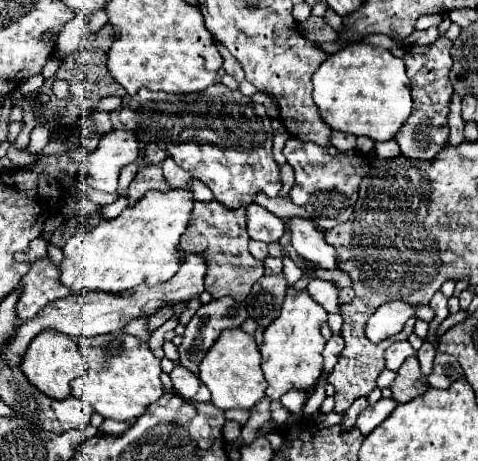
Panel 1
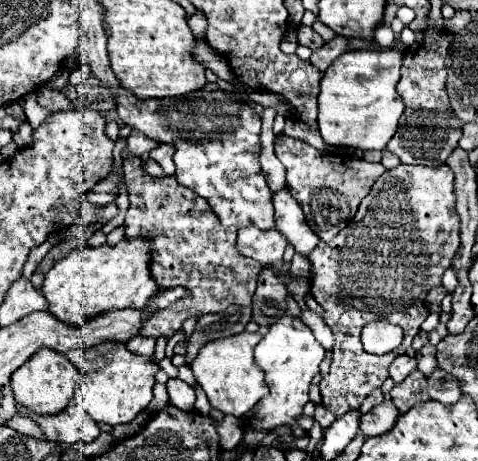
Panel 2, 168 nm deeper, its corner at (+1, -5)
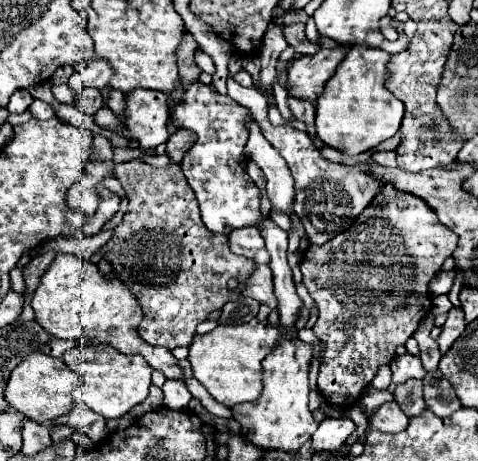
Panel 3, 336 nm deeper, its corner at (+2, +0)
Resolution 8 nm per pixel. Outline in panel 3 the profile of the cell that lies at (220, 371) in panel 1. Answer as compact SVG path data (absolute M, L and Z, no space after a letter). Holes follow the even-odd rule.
M252 319L244 325L216 327L210 333L194 335L190 345L190 363L194 377L206 387L206 391L222 405L234 407L238 403L254 401L262 393L262 359L276 345L280 331L268 327L266 321Z

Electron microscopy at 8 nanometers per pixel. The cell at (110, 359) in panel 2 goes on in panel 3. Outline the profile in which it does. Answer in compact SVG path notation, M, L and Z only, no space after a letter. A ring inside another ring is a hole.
M96 343L96 345L76 345L62 355L64 363L76 371L82 379L82 385L72 393L74 401L88 405L94 413L110 419L126 415L134 405L142 403L148 397L152 367L142 359L142 355L124 355L118 349Z

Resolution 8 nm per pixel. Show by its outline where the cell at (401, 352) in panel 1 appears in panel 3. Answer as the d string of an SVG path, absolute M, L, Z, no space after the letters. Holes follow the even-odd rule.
M398 355L392 359L390 363L390 369L392 369L392 381L394 383L404 383L406 379L422 379L426 375L426 369L422 367L420 363L420 357L416 355Z

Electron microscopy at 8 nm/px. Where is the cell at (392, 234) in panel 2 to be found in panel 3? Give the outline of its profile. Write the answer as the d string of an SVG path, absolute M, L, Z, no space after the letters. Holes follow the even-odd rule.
M384 183L370 207L366 207L346 231L326 241L326 245L310 245L302 253L300 271L304 275L304 285L318 307L314 335L326 343L318 373L318 389L324 399L342 407L360 401L378 369L394 359L396 347L404 345L430 313L428 281L442 269L442 263L454 253L456 245L458 235L442 225L438 215L434 215L422 199L398 191L394 183Z

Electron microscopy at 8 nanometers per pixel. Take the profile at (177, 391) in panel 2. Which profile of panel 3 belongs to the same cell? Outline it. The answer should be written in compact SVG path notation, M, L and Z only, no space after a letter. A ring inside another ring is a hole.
M166 379L166 383L162 385L162 391L164 391L164 405L168 409L186 409L192 399L186 385L178 379Z

